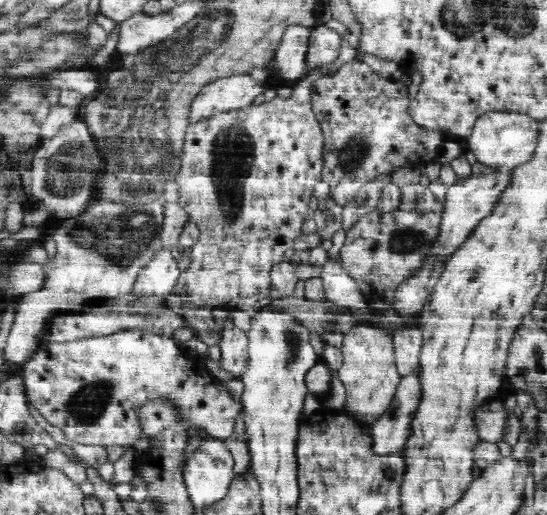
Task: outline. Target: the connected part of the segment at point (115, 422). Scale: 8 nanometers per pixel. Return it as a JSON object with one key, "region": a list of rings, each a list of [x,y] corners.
{"region":[[[122,327],[122,329],[116,329],[116,331],[112,331],[111,333],[104,333],[104,335],[88,335],[88,337],[82,337],[82,339],[62,339],[62,341],[54,341],[53,339],[50,339],[50,341],[44,340],[33,353],[33,356],[20,366],[18,374],[25,385],[27,400],[44,416],[48,424],[52,425],[52,427],[58,427],[58,429],[61,429],[62,433],[66,435],[66,439],[80,445],[100,445],[104,448],[112,445],[133,445],[137,439],[140,438],[140,429],[137,423],[137,410],[142,406],[142,403],[146,402],[148,399],[172,398],[172,400],[176,400],[176,402],[180,403],[180,406],[182,406],[182,410],[184,410],[184,418],[194,426],[194,429],[204,429],[208,434],[214,437],[214,439],[223,440],[232,435],[234,429],[236,429],[238,417],[242,417],[242,413],[244,414],[244,402],[242,402],[242,397],[236,399],[236,397],[228,391],[228,387],[226,387],[224,381],[214,378],[201,362],[197,361],[197,359],[192,356],[188,356],[186,350],[180,346],[178,342],[174,341],[172,336],[148,331],[141,327]]]}

